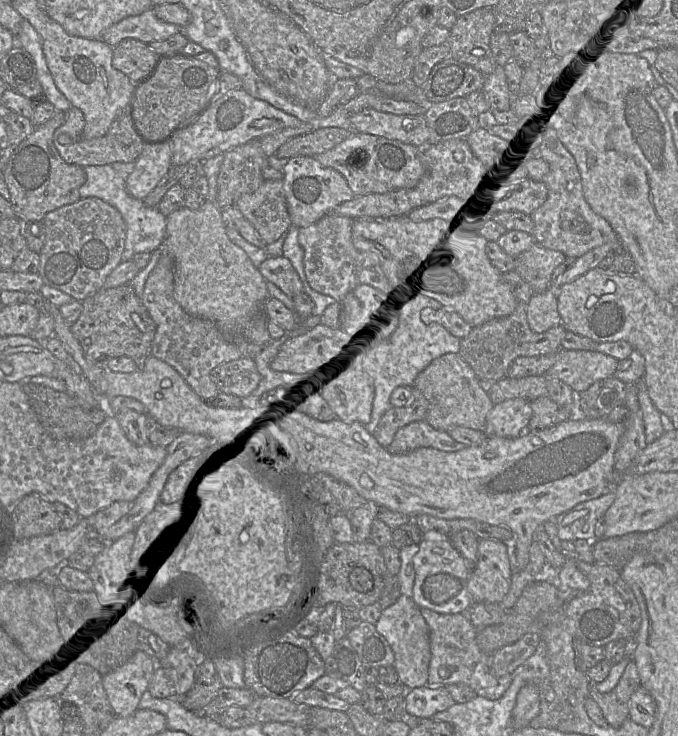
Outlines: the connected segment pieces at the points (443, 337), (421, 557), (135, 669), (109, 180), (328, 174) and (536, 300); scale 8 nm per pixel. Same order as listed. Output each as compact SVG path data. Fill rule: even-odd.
M409 290L395 292L397 304L396 327L393 335L380 344L369 344L365 354L356 362L374 385L374 400L370 422L366 429L373 434L384 413L391 407L390 396L397 387L412 387L416 377L436 358L447 353L458 353L461 339L450 334L441 323L425 324L421 320L424 308L435 315L439 304Z
M429 531L422 535L419 550L413 557L415 580L412 599L419 608L433 609L431 601L425 599L421 592L426 580L439 573L448 573L462 584L468 582L470 570L463 556L455 549L449 537Z
M137 650L119 667L102 676L102 685L109 704L118 717L132 715L158 663L145 652Z
M114 162L105 165L89 165L83 167L86 180L79 189L80 198L96 197L115 207L126 224L126 240L122 253L122 262L131 260L138 253L151 253L149 263L129 283L136 295L141 298L144 285L149 274L158 263L164 248L166 237L166 217L158 207L148 207L143 200L132 197L126 187L126 180L133 171L135 162Z
M313 157L290 158L282 172L284 194L292 226L299 228L309 226L329 214L338 205L356 197L346 179L338 171L321 165Z
M549 288L541 293L534 293L527 305L527 322L535 333L542 333L561 324L556 295Z

